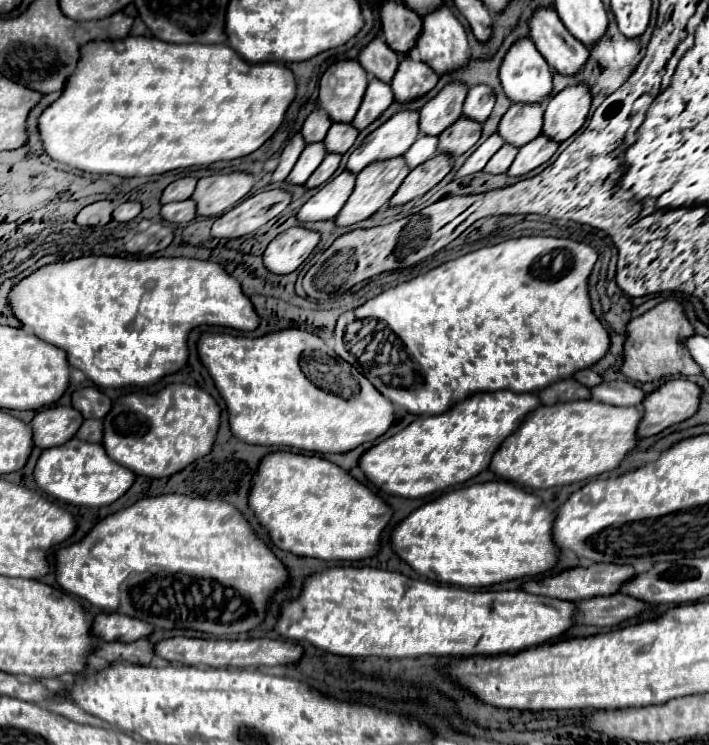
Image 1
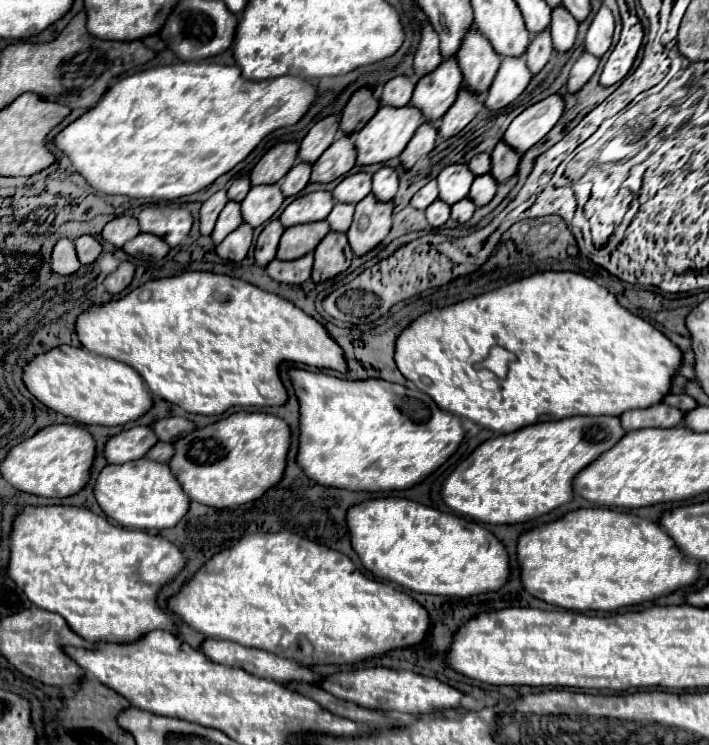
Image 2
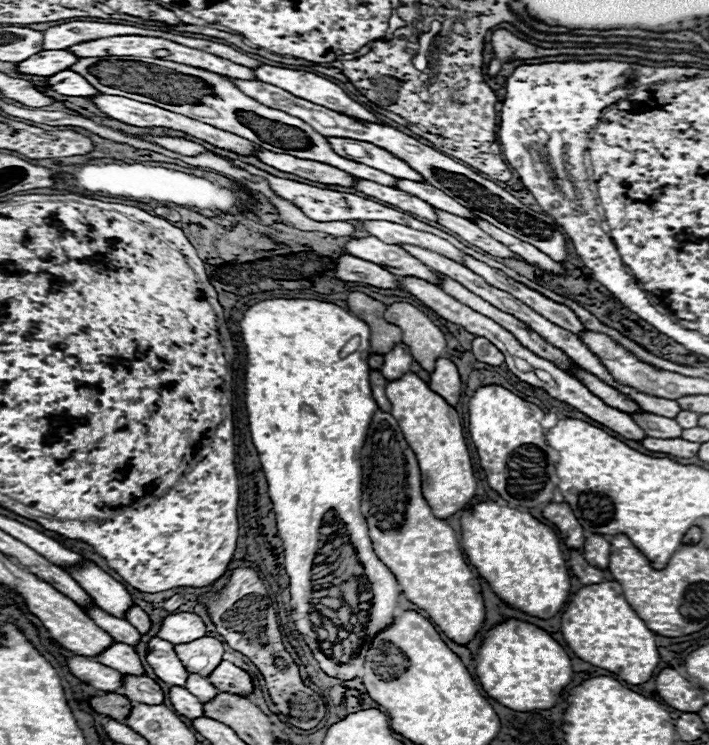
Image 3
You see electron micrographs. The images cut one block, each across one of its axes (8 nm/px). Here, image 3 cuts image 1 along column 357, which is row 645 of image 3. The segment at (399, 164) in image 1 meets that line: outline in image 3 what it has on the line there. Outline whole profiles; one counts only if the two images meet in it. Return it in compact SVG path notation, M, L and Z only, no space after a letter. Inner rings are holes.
M204 636L202 640L194 640L190 644L178 644L174 646L174 650L178 652L178 658L182 660L182 664L186 664L186 670L192 674L200 674L200 676L210 676L216 666L224 660L224 644L216 638Z

